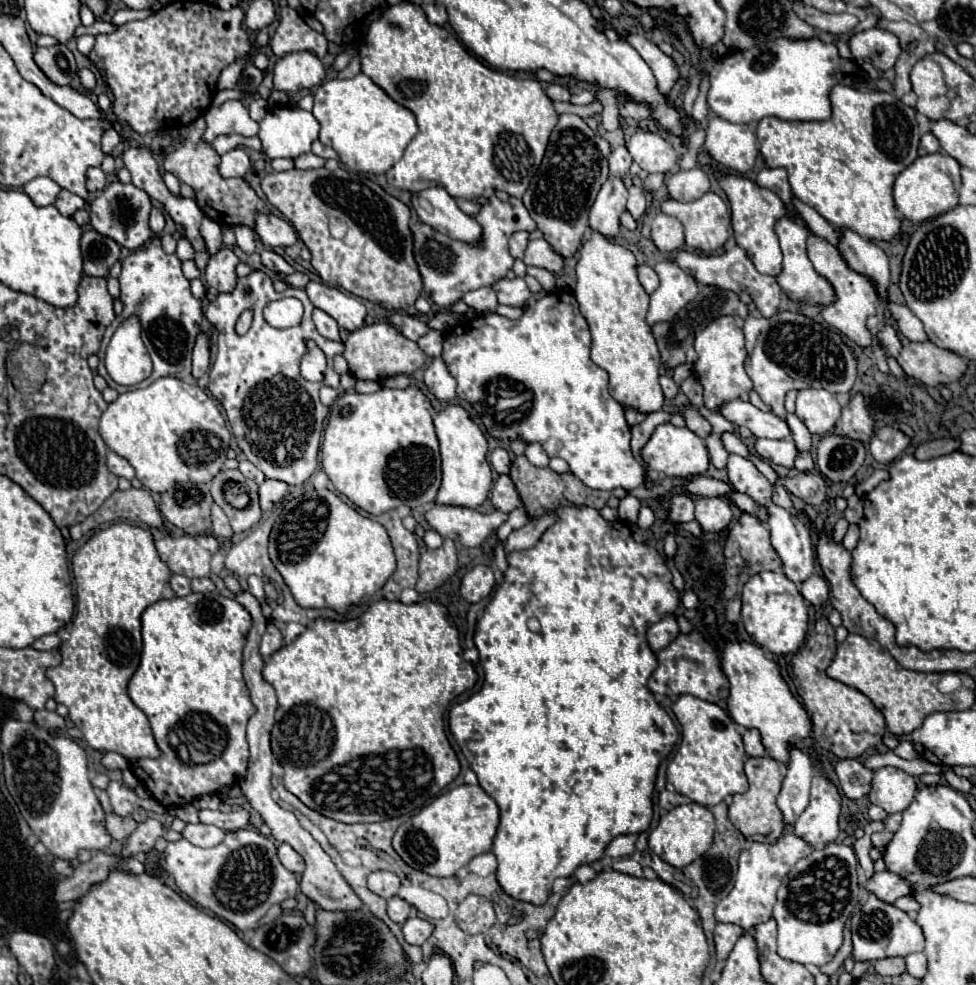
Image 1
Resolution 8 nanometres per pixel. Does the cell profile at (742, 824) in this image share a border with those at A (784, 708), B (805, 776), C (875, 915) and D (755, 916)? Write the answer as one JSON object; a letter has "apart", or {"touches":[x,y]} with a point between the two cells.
{"A":{"touches":[776,760]},"B":{"touches":[777,797]},"C":"apart","D":{"touches":[769,842]}}

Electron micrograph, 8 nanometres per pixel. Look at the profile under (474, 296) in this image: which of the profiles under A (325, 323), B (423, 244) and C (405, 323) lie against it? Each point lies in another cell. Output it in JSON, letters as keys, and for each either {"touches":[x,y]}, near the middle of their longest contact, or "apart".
{"A":"apart","B":{"touches":[475,288]},"C":"apart"}

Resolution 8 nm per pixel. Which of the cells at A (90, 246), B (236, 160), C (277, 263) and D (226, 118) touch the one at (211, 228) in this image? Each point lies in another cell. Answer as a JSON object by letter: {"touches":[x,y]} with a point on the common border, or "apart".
{"A":"apart","B":"apart","C":"apart","D":"apart"}

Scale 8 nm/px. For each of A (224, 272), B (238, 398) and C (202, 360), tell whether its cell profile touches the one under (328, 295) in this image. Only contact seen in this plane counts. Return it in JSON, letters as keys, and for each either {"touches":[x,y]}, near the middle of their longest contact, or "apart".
{"A":"apart","B":{"touches":[309,298]},"C":"apart"}

